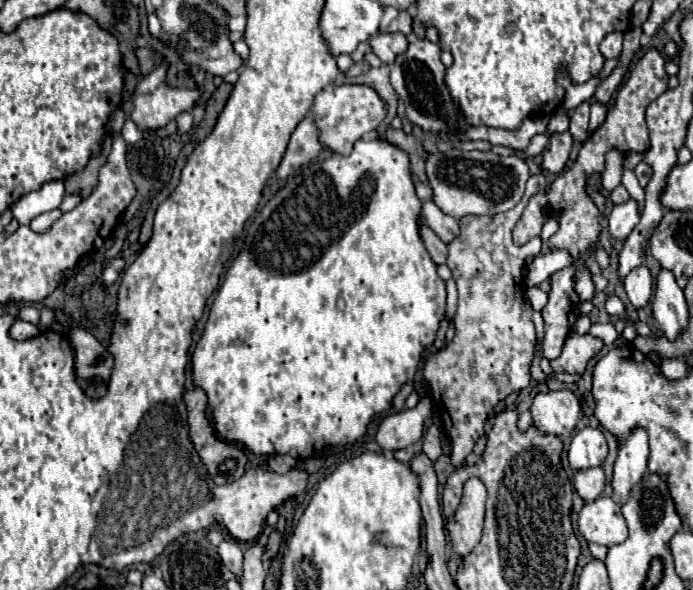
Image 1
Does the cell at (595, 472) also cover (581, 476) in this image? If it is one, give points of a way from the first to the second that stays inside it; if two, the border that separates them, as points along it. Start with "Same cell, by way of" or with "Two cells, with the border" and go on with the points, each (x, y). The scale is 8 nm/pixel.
Same cell, by way of (587, 479)

